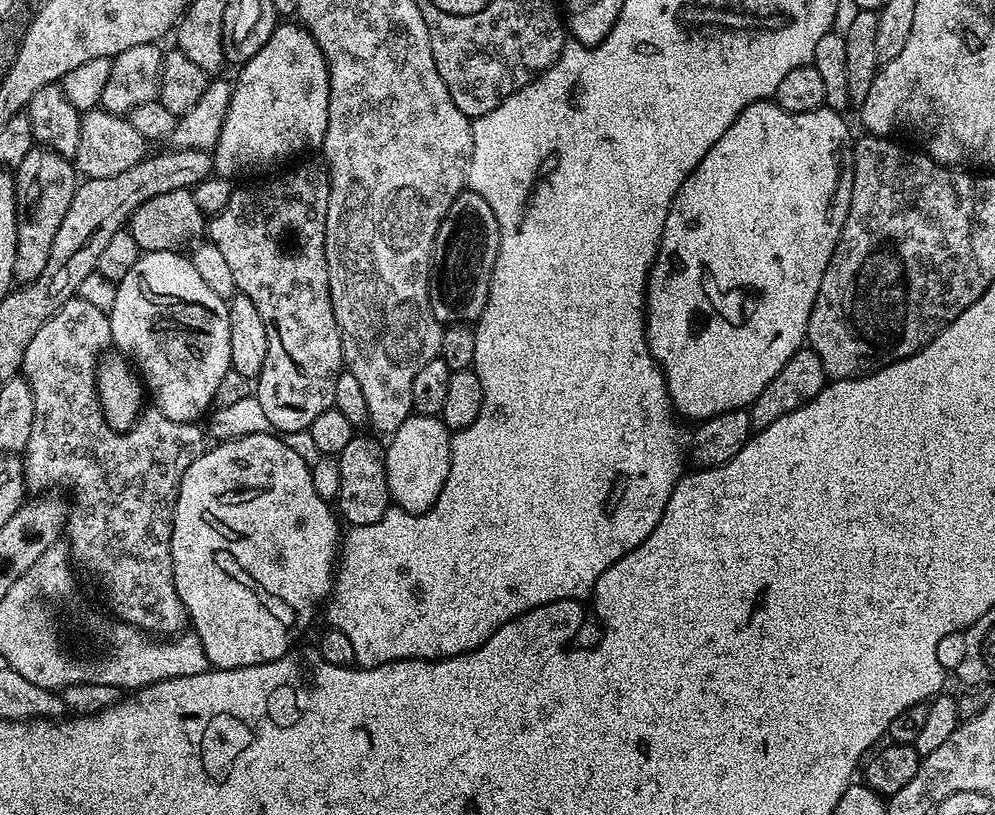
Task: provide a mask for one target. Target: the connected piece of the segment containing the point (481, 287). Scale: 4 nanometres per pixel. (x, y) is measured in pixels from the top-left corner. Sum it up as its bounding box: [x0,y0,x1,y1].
[428,190,499,326]

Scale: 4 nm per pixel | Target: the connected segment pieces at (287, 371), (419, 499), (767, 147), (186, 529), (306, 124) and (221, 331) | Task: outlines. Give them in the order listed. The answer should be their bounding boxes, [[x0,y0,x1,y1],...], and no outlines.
[[206,160,344,433],[384,414,452,512],[644,100,854,422],[172,432,342,669],[214,22,330,178],[108,250,231,424]]

